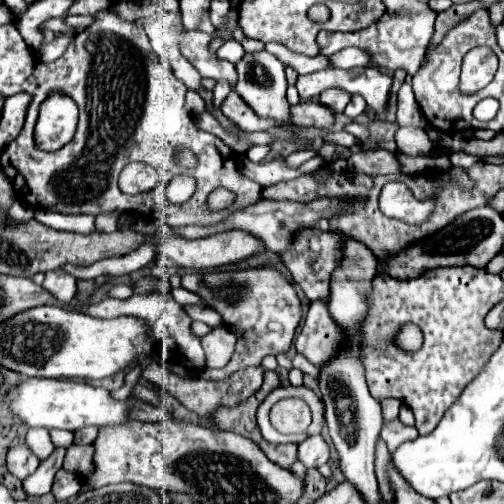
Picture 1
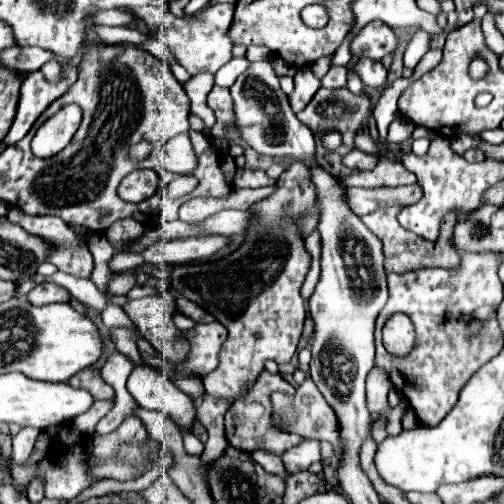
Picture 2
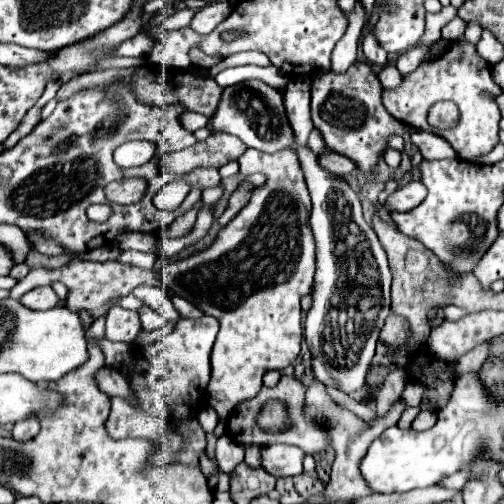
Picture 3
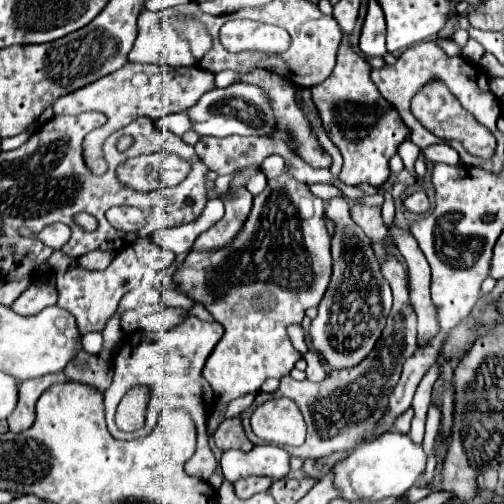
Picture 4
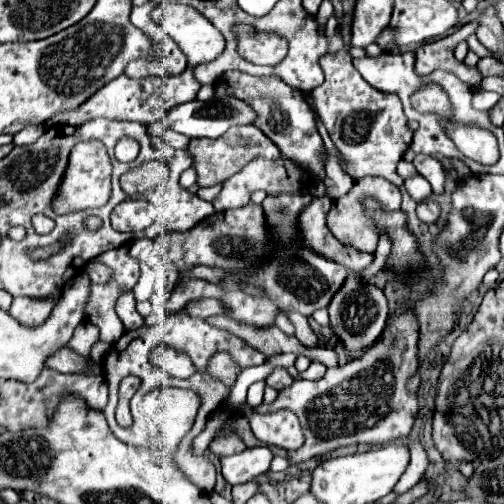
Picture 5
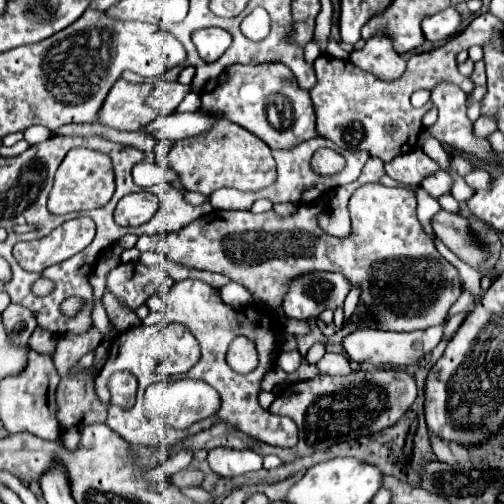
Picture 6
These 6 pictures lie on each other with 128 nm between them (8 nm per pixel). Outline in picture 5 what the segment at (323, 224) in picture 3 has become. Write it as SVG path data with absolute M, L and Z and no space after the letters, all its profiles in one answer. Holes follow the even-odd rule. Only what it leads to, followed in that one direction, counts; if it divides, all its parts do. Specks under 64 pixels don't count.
M350 274L344 286L332 298L328 312L330 312L330 326L334 336L342 340L348 350L358 350L382 334L386 326L386 318L388 318L388 304L382 290L370 284L362 284L358 274Z

